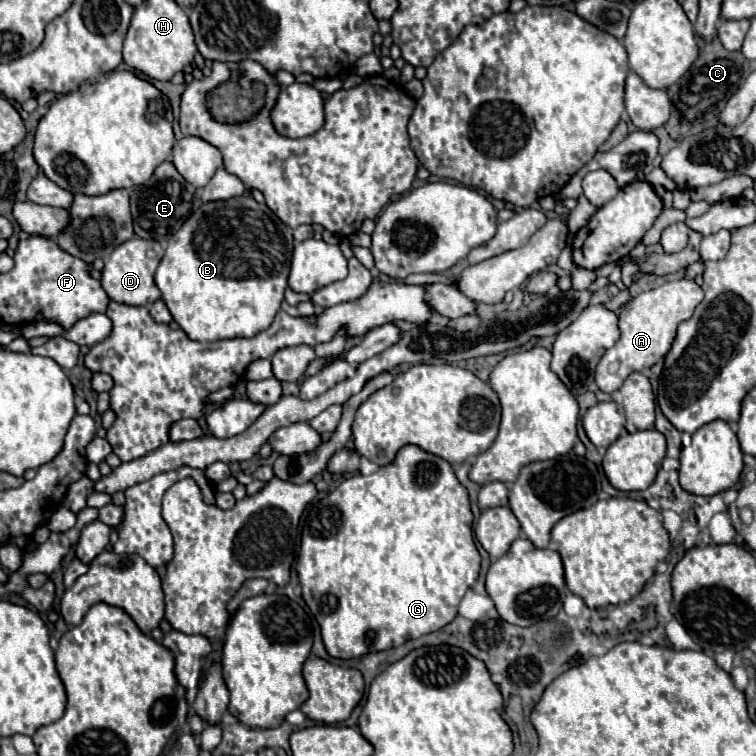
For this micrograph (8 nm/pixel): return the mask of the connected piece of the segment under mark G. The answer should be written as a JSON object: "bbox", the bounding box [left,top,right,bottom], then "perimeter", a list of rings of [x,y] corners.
{"bbox":[295,445,481,659],"perimeter":[[[405,445],[397,453],[397,457],[391,465],[379,469],[380,467],[362,457],[359,471],[361,475],[345,479],[335,491],[331,491],[325,499],[315,503],[305,517],[305,525],[303,525],[303,533],[301,533],[301,551],[299,551],[295,569],[297,569],[301,589],[303,589],[303,601],[307,603],[307,607],[311,609],[313,617],[317,619],[317,623],[321,627],[321,637],[323,637],[327,653],[337,659],[353,659],[353,657],[361,657],[367,653],[385,651],[391,647],[399,647],[409,639],[417,639],[417,637],[429,635],[433,631],[439,631],[441,627],[449,625],[457,617],[457,607],[459,607],[461,597],[479,577],[481,555],[473,543],[473,531],[471,531],[473,513],[469,507],[469,497],[467,497],[467,489],[457,481],[451,465],[445,459],[431,455],[415,445]]]}

